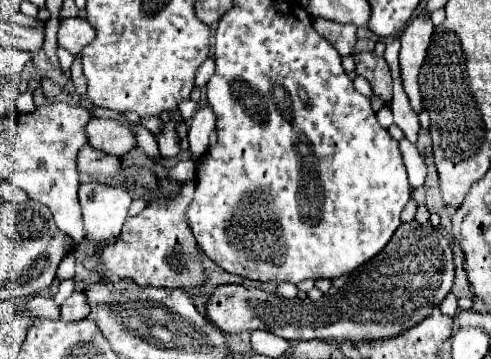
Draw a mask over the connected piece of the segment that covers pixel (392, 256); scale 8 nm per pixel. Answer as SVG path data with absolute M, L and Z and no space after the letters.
M430 222L400 224L392 242L370 262L354 270L338 294L326 294L318 302L288 300L266 294L260 288L238 284L218 286L206 306L206 316L226 334L268 330L284 340L312 338L374 342L396 338L432 314L454 284L454 254L448 240Z

